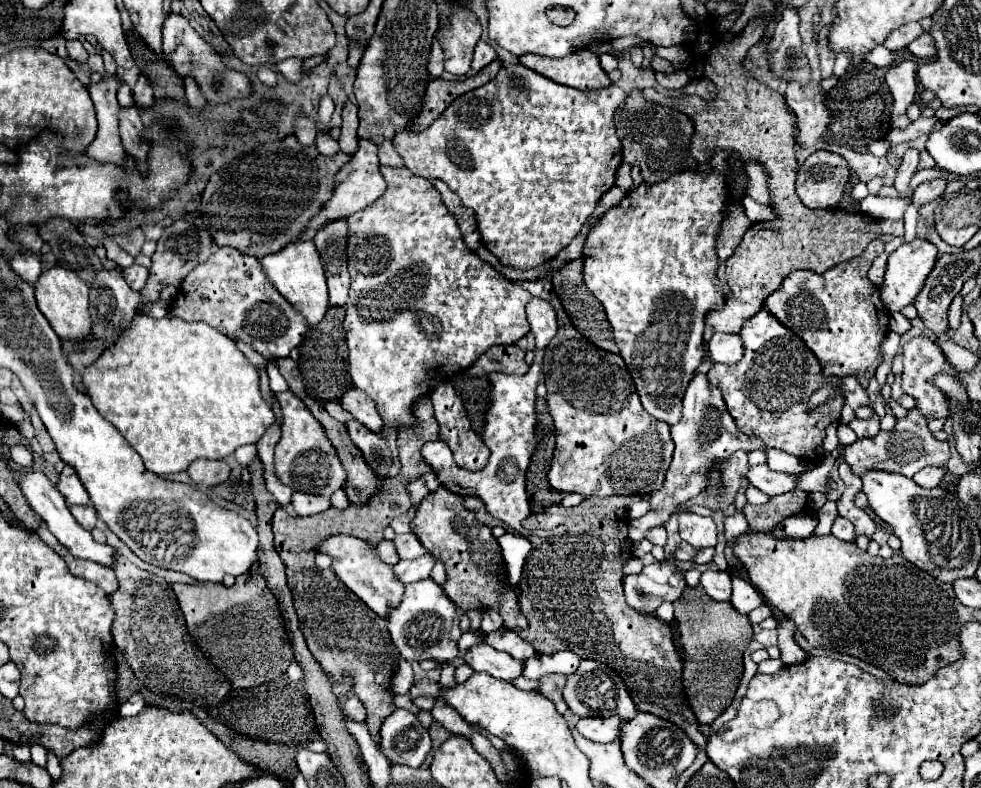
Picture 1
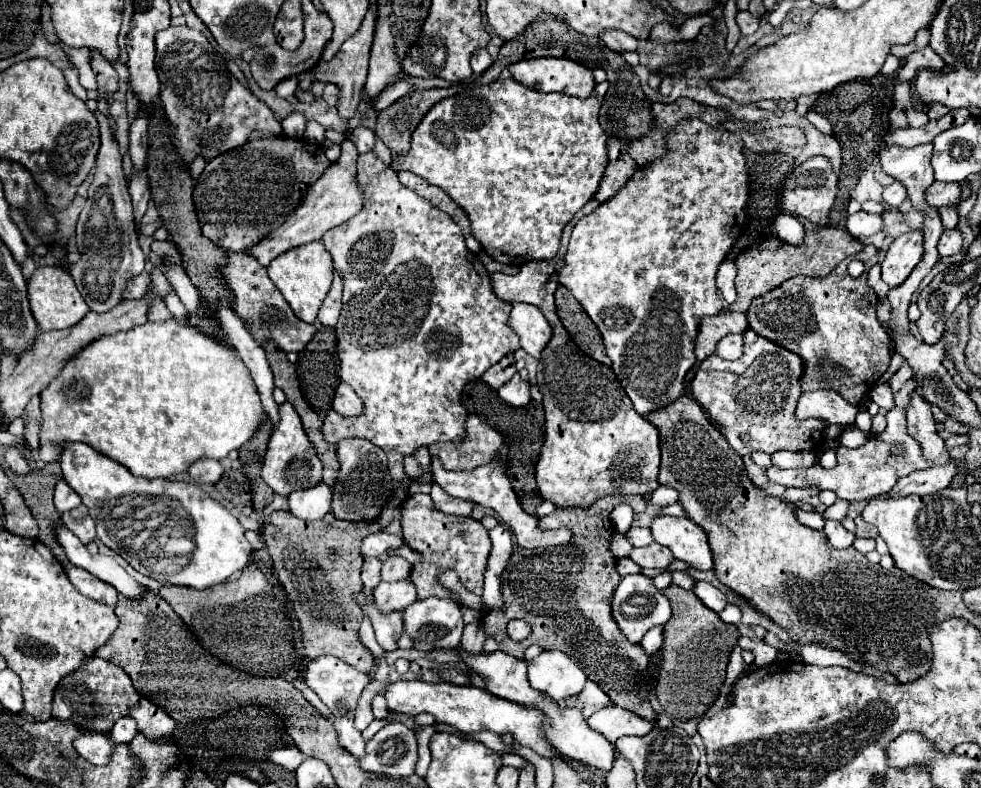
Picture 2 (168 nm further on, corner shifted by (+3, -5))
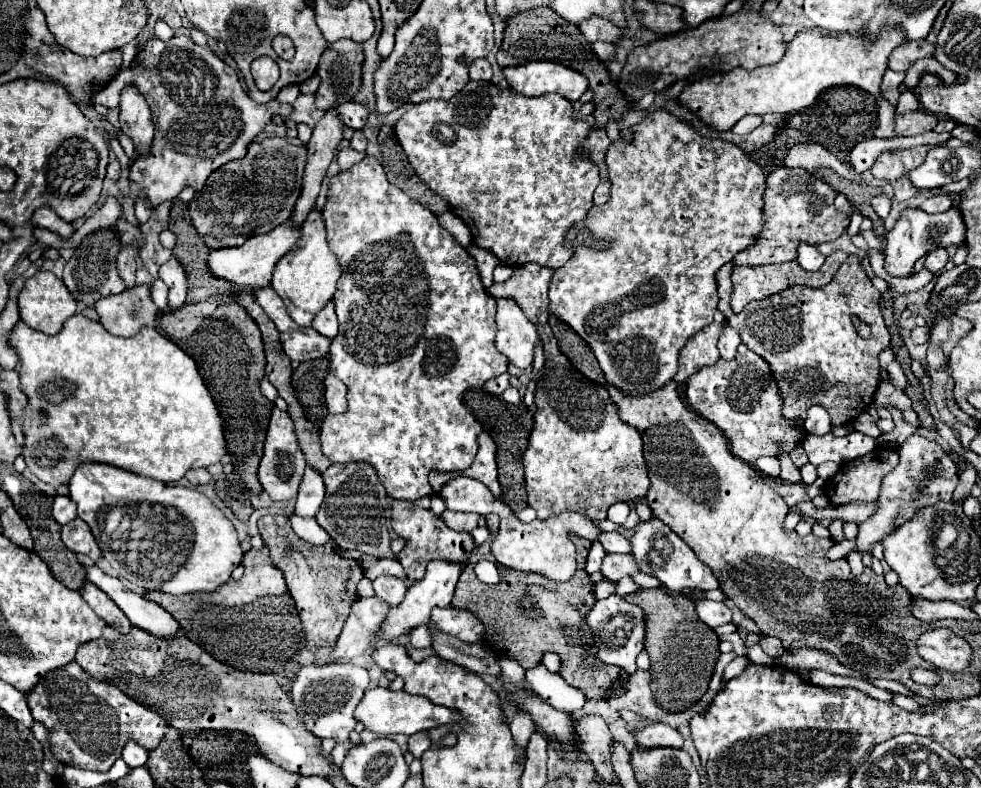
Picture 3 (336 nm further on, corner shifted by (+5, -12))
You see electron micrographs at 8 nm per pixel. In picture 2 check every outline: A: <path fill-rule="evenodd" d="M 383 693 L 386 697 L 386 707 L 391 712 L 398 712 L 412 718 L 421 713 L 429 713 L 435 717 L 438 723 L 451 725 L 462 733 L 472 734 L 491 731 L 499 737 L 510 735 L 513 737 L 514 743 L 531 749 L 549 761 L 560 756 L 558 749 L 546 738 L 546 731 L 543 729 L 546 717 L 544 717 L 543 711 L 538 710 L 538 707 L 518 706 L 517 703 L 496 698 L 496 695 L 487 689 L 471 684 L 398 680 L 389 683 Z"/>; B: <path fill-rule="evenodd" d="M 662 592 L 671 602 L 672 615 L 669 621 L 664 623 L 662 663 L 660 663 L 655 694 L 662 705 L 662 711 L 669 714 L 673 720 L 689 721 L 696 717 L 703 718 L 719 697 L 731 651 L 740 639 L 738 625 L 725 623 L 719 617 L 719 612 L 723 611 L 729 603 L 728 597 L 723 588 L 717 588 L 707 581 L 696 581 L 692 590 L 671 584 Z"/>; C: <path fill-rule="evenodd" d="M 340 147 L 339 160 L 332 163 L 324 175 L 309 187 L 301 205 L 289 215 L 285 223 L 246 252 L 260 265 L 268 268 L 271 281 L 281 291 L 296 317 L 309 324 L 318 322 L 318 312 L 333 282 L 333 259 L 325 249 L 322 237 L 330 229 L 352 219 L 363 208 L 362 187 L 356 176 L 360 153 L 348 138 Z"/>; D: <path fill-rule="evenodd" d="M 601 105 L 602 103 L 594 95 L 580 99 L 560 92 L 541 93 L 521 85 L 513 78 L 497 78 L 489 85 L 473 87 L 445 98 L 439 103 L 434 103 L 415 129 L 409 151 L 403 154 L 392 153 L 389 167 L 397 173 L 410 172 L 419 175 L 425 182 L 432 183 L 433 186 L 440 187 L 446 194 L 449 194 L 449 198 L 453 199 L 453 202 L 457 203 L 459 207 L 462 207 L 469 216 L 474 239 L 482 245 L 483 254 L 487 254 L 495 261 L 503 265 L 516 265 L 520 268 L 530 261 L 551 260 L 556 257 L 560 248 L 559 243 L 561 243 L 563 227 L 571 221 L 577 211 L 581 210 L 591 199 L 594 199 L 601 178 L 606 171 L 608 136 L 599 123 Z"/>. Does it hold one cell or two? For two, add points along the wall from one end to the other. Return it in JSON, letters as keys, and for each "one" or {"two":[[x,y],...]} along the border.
{"A":"one","B":{"two":[[692,589],[692,592],[703,603],[718,614]]},"C":{"two":[[321,240],[310,240],[281,252],[269,263],[268,267]]},"D":"one"}

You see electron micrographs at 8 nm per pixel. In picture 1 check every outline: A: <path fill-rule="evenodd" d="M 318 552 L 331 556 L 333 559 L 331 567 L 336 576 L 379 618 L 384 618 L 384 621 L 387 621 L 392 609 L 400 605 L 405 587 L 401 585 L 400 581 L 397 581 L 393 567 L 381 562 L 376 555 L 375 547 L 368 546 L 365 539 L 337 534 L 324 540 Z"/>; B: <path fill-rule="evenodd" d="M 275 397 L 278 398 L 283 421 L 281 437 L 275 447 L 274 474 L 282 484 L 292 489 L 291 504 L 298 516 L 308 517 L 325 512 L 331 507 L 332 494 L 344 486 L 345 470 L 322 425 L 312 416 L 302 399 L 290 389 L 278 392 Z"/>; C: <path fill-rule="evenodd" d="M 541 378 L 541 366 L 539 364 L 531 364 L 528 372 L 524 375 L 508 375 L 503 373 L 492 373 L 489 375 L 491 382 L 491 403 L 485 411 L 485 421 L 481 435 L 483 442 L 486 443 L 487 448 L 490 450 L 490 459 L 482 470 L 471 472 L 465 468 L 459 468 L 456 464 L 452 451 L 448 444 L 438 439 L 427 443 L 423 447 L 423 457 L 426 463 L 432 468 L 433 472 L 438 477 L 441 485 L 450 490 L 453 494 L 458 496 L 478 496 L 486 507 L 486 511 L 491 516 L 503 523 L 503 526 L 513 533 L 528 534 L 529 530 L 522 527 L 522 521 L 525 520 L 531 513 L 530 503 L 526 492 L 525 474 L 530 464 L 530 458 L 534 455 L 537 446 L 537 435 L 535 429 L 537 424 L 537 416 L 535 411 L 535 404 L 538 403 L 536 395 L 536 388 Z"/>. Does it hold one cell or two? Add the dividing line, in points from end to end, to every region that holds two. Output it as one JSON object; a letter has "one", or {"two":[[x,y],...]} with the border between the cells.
{"A":"one","B":{"two":[[293,491],[326,495],[330,498]]},"C":"one"}

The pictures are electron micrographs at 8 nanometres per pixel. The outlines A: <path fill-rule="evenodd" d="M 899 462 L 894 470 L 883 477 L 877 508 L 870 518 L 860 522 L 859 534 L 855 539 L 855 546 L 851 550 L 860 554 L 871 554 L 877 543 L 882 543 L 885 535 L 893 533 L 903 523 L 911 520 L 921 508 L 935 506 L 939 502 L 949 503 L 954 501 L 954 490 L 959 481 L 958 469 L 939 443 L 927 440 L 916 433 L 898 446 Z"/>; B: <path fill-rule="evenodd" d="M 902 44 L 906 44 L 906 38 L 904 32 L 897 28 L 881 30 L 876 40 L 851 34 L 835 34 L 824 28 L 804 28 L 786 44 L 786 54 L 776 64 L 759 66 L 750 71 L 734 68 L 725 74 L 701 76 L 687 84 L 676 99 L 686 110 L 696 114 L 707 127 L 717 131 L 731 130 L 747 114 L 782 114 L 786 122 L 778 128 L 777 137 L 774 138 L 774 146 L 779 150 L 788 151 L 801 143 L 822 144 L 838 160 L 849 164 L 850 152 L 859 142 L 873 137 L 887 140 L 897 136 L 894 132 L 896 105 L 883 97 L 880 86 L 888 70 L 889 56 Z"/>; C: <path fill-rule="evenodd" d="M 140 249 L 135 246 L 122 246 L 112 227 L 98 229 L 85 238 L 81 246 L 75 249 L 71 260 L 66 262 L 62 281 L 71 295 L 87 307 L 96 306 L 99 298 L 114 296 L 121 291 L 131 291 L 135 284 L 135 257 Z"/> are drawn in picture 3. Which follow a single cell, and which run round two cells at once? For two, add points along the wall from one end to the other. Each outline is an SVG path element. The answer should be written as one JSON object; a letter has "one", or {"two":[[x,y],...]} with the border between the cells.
{"A":"one","B":{"two":[[785,116],[806,108],[832,86],[853,85],[864,89],[876,100],[874,136]]},"C":{"two":[[122,246],[115,259],[115,268],[124,284],[124,290]]}}

